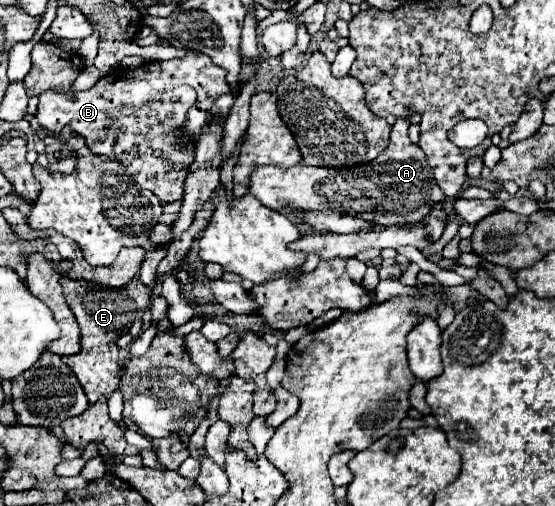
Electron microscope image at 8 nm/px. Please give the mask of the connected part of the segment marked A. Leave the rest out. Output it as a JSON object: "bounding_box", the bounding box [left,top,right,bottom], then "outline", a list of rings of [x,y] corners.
{"bounding_box":[248,119,446,225],"outline":[[[396,119],[396,123],[392,125],[394,135],[390,137],[388,147],[376,161],[368,165],[352,169],[308,167],[302,163],[290,169],[268,165],[252,173],[248,193],[274,211],[286,207],[302,211],[340,209],[352,217],[374,221],[378,225],[418,223],[432,211],[432,205],[444,205],[446,195],[434,179],[424,151],[408,139],[408,127],[408,119]]]}

